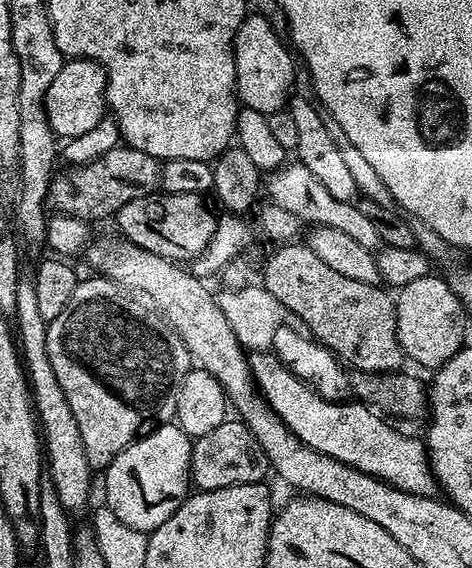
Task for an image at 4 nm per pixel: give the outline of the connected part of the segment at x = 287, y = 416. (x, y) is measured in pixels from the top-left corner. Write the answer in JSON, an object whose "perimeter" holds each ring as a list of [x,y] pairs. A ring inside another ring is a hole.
{"perimeter":[[[272,351],[252,353],[252,378],[264,396],[264,402],[286,423],[286,427],[302,444],[330,455],[330,459],[378,477],[396,489],[414,495],[436,497],[438,486],[432,474],[432,463],[423,440],[407,437],[383,421],[375,408],[364,403],[327,401],[306,382],[300,381],[285,367]]]}

